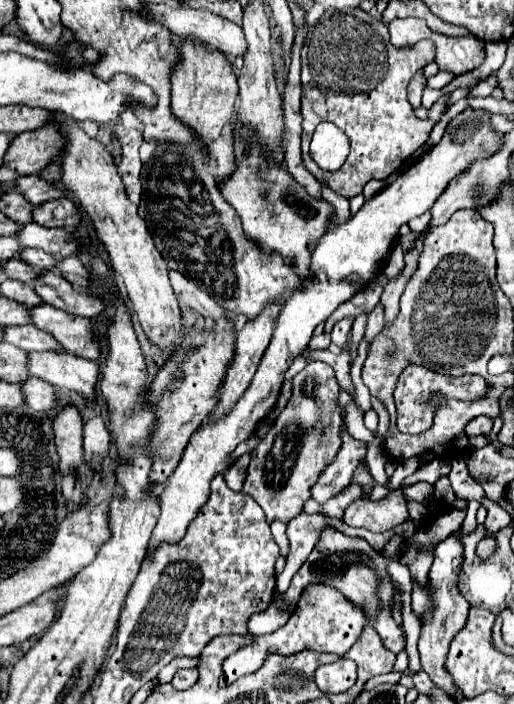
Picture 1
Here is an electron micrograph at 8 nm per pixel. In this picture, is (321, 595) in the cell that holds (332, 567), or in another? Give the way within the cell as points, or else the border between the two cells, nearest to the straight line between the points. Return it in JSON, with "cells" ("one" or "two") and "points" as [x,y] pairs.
{"cells":"two","points":[[296,606],[305,588],[311,584],[332,586],[349,602]]}

